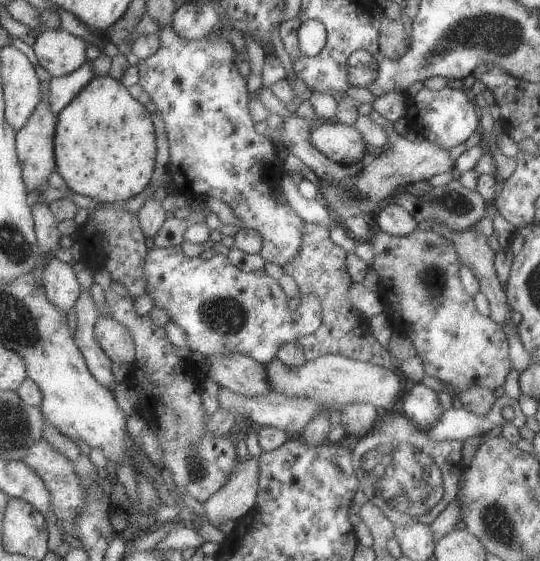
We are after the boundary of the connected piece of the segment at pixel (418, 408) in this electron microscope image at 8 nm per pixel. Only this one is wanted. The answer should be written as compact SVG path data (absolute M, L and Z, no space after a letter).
M415 382L401 397L400 410L423 430L429 431L442 420L446 411L438 401L438 393L421 382Z

